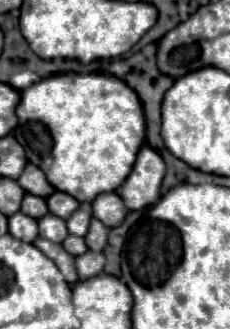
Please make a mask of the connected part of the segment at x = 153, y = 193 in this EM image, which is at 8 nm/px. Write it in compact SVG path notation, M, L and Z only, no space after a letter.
M143 145L139 149L137 161L125 179L125 183L117 189L121 193L121 199L125 201L127 209L137 211L153 205L159 199L161 181L166 173L166 165L161 155L151 149L149 145Z

